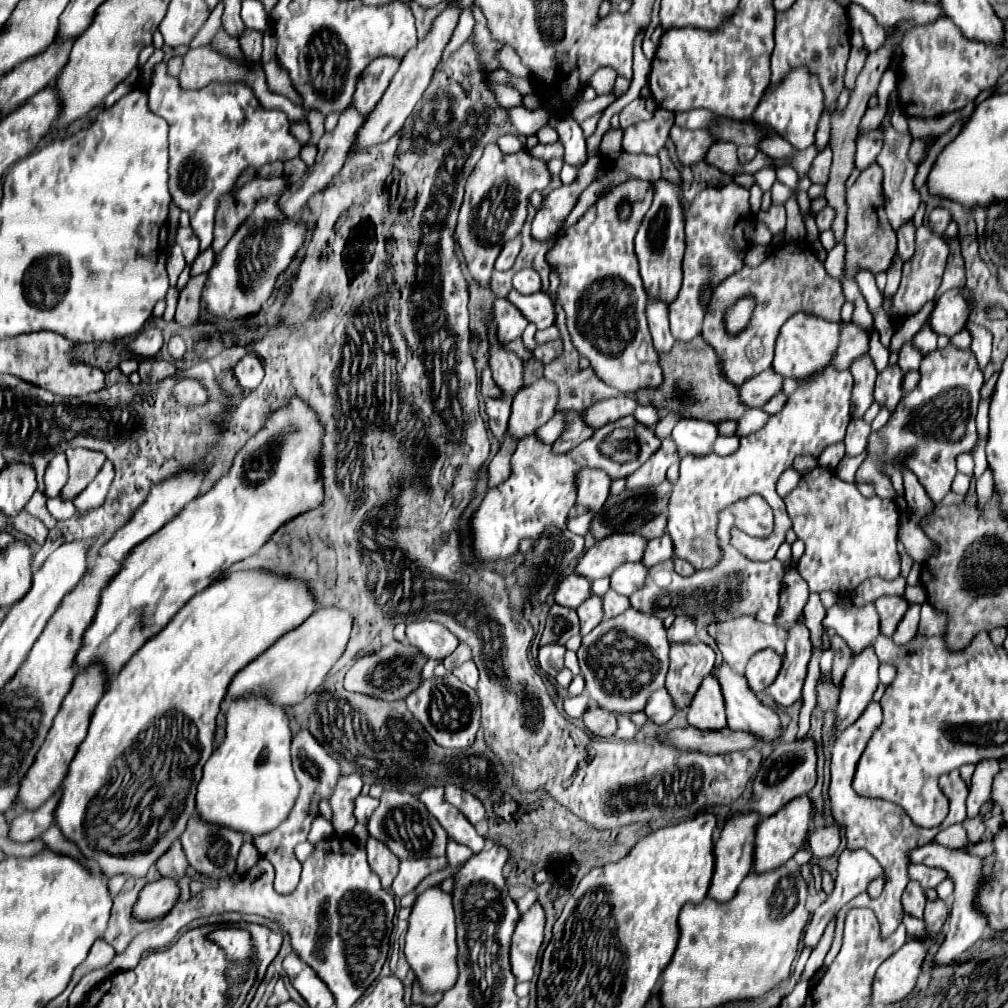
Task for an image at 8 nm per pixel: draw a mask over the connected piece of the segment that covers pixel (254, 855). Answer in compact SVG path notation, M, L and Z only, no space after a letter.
M247 839L247 841L243 843L239 855L237 855L237 873L239 873L239 875L245 875L257 861L259 861L259 853L257 853L257 849L251 845L251 841Z

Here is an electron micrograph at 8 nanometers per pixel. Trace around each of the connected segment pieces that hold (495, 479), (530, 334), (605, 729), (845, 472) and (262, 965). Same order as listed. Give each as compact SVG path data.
M505 435L499 453L491 459L489 463L489 487L497 487L499 483L503 483L507 479L507 475L511 473L511 455L515 453L515 441Z
M529 323L521 335L524 346L530 351L533 351L537 346L534 338L536 331L537 328L535 327L535 325Z
M589 707L587 715L583 715L583 723L593 735L603 739L611 739L617 731L615 713L607 713L605 709L599 709L599 707Z
M861 453L861 455L857 455L857 457L843 457L841 463L839 463L839 467L835 469L835 473L837 473L843 481L851 481L851 483L853 483L857 469L859 469L861 463L865 461L863 457L865 457L865 453Z
M241 923L243 929L251 931L253 937L253 945L255 945L255 957L251 961L251 965L257 965L257 975L259 979L255 983L261 981L261 975L265 975L269 963L275 959L275 955L279 953L281 947L281 933L265 927L265 925L255 925L255 923Z

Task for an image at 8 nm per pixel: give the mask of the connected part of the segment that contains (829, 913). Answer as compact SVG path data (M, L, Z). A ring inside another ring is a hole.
M845 849L845 851L841 853L841 857L839 857L839 869L837 869L837 871L839 871L839 875L837 875L837 879L835 879L833 893L827 897L825 903L821 903L821 905L815 909L815 913L813 913L813 917L811 917L811 923L807 925L803 943L805 943L805 947L809 947L809 949L815 949L815 947L817 947L817 943L819 943L819 939L821 939L821 935L823 935L823 929L825 929L825 925L831 921L831 917L833 917L835 911L839 911L839 909L841 909L843 905L847 905L853 897L857 897L859 893L863 893L863 891L867 889L867 885L869 885L871 879L883 877L883 869L879 867L879 863L877 863L871 855L867 855L867 851L847 851L847 849Z

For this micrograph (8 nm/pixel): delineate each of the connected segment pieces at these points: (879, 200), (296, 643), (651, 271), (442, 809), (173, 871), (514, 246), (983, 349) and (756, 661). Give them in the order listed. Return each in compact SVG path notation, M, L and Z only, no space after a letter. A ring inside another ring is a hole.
M873 163L867 171L859 175L855 185L847 189L847 231L845 231L845 277L855 279L859 271L871 271L877 275L879 271L887 271L891 265L891 259L897 251L897 237L891 231L891 225L887 223L885 215L885 199L883 199L883 171L877 163Z
M339 607L317 609L303 625L285 633L263 655L259 655L245 669L241 669L233 677L233 681L227 689L225 701L237 699L239 695L255 693L255 691L265 693L279 705L295 705L295 703L303 701L307 695L311 695L323 683L325 675L331 671L331 667L343 655L347 641L349 641L351 625L353 625L353 617L345 609L339 609Z
M659 179L655 185L655 199L651 209L647 211L637 237L635 237L635 253L639 257L639 273L643 279L645 293L651 297L659 297L665 305L669 305L681 287L681 261L685 253L685 219L683 207L679 203L681 189L675 183L667 183Z
M429 787L419 795L419 799L425 803L427 811L441 823L451 841L467 845L473 853L479 853L485 847L485 839L475 831L473 825L469 825L467 817L443 799L443 787Z
M175 841L159 859L157 859L157 869L163 877L171 877L171 879L183 879L185 877L185 869L189 867L181 843Z
M515 237L511 243L505 243L505 247L503 247L503 251L495 263L495 269L497 271L509 271L515 263L519 251L521 251L521 237Z
M967 321L965 329L971 333L971 351L977 357L979 367L983 369L991 357L991 333L983 325L977 325L971 321Z
M759 651L751 657L751 661L747 663L747 671L745 671L745 679L747 679L747 685L751 687L753 693L759 693L763 689L767 689L779 669L781 669L781 663L783 663L783 657L781 655L775 655L775 651Z

